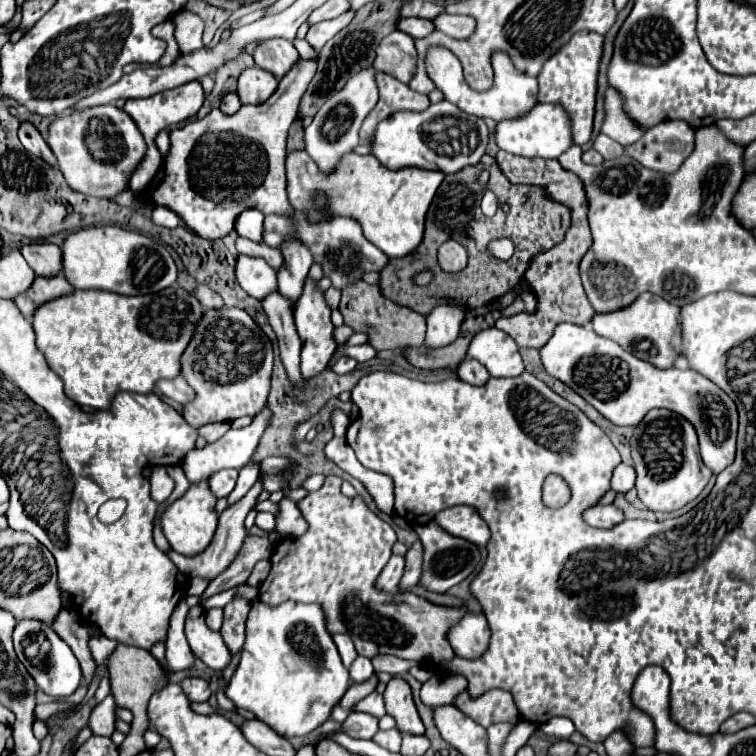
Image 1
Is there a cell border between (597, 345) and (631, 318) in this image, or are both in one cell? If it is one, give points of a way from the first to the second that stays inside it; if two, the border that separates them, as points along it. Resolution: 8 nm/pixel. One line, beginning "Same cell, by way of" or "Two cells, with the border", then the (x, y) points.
Two cells, with the border (590, 325), (599, 336), (613, 340), (623, 350), (630, 352), (633, 356), (640, 359)

